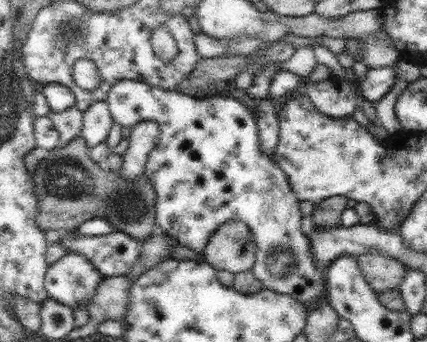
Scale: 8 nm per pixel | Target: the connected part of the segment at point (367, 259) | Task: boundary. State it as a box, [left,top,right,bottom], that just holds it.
[356,252,407,294]

